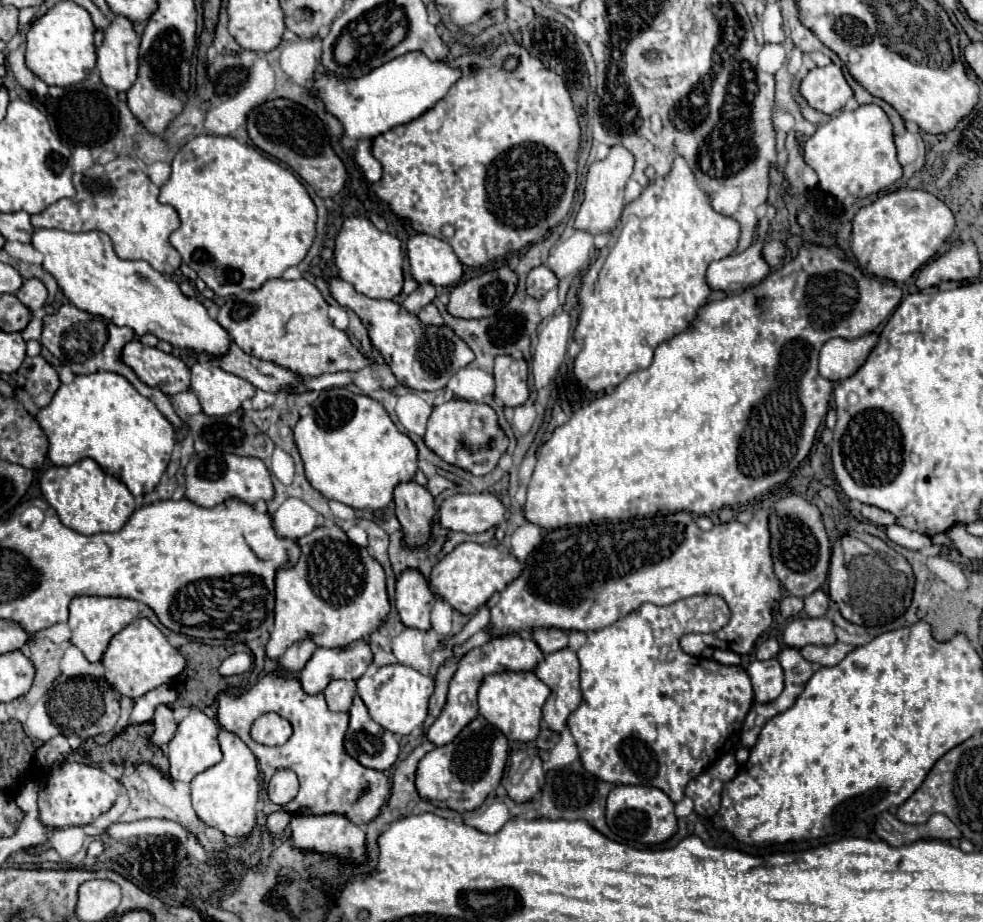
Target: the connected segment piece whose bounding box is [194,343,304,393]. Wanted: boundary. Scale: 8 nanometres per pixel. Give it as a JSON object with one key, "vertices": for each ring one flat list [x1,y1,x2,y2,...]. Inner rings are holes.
{"vertices":[[232,343,230,351,222,359,212,359,208,355,194,355,200,357,200,361,210,361,218,367,222,367,228,373,234,373,246,381,250,381,254,387,270,393,278,393,282,385,298,385,300,379,304,379,298,373,292,373,284,367,278,367,272,361,264,361,252,355,246,355,236,343]]}

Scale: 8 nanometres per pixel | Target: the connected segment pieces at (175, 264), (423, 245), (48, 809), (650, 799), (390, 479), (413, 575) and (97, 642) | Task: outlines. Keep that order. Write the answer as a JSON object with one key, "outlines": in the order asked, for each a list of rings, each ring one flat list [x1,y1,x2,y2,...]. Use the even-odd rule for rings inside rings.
{"outlines":[[[116,159,108,165,96,163,88,173,74,175,74,187,74,199,60,199,46,211,32,215,32,225,38,229,62,229,70,233,102,231,112,239,114,251,120,259,148,261,164,275,170,275,180,267,182,259,168,241,170,233,178,229,180,217,174,207,158,201,158,187,142,173,136,161],[104,183,110,187,102,187]],[[414,235,408,241,408,259,410,259,410,271,412,277,420,283,420,285,434,285,434,287,450,287,456,285,462,277,462,263,458,261,454,249,436,237,430,235]],[[60,763,48,771,48,785,42,783,40,791,40,819,50,827,68,827,68,825,86,825,104,815,116,801,120,791,120,781,112,779,98,767,84,763]],[[636,785,614,787,606,801,606,823,610,825,610,829,618,835,622,843,634,849,664,843,678,831,674,803,664,791,656,787,636,787]],[[344,387,320,393,320,397,312,403,312,411,300,417,296,423,294,443,300,451,310,485,324,497,340,501,354,509,384,509,392,501,394,487,402,481,412,481,418,467,418,451,412,439,398,431,386,409,368,395,356,395]],[[406,569,396,581,396,609,400,621,406,627,420,631,430,629,430,611,434,607,434,595,428,581,418,569]],[[74,597,70,603,70,619,68,619,68,625,72,629,72,643,86,655,86,659,90,663,98,663,108,641,118,631,122,631,126,625,130,625,136,617,138,617,138,601,134,601,134,599,126,599,126,597]]]}

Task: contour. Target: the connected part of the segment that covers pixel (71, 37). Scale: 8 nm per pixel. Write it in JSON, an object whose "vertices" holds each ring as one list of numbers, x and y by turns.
{"vertices":[[60,1,36,19,26,33,26,65,48,85,68,87,80,83,96,65,94,25,88,11,74,1]]}

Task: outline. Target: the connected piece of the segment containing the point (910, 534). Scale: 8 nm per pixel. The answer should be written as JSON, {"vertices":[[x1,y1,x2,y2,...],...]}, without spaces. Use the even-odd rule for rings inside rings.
{"vertices":[[890,525,886,527,886,535,890,537,890,541,906,547,906,549,924,549,928,545,932,545,930,537,924,535,924,533,918,533,918,531,910,531,906,527,900,527,900,525]]}

